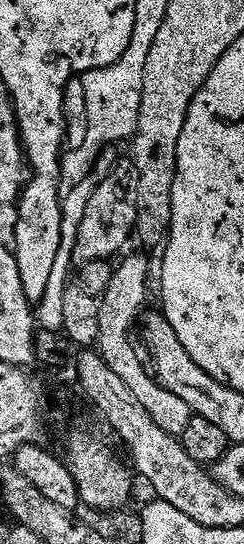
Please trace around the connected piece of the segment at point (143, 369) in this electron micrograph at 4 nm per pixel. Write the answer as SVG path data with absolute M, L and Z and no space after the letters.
M130 256L122 265L119 263L115 267L112 282L108 282L108 290L100 298L100 334L96 348L104 362L108 362L112 371L131 388L134 397L144 405L144 410L152 414L152 422L170 436L181 438L192 415L190 407L181 398L176 398L176 394L162 388L130 341L130 327L139 323L140 313L147 307L146 279L149 276L150 264L142 256Z

